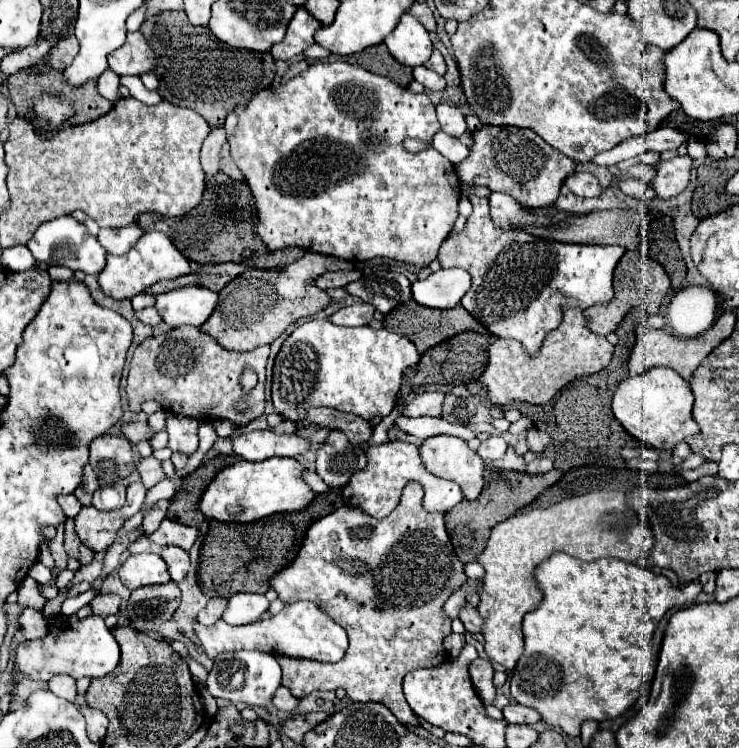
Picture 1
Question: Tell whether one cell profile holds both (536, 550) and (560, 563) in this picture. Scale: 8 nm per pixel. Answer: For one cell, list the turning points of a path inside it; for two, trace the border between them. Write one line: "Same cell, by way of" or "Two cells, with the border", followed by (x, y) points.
Two cells, with the border (532, 610), (539, 608), (543, 600), (542, 591), (534, 576), (536, 568), (553, 553), (565, 552), (586, 562), (596, 561), (600, 558), (615, 557)

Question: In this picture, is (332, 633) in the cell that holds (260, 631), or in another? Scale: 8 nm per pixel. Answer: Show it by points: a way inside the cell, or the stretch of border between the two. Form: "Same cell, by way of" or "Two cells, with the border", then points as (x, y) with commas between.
Same cell, by way of (314, 642), (329, 633)

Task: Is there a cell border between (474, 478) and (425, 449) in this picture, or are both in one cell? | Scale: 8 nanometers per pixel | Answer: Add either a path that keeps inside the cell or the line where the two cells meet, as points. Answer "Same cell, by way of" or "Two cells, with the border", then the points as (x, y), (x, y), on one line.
Same cell, by way of (458, 462), (437, 461)

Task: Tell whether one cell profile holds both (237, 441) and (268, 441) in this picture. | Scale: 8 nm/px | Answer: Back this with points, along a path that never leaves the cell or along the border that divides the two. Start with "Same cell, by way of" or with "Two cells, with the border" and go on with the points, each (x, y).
Same cell, by way of (259, 454)

